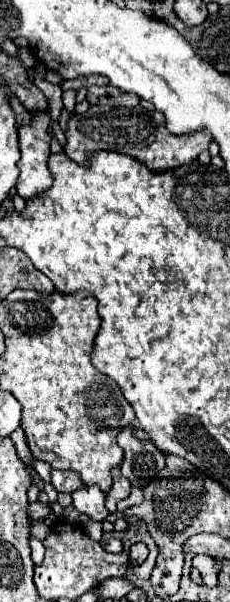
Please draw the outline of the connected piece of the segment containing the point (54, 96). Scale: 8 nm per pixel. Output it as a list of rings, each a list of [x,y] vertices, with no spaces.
[[[43,66],[35,68],[34,83],[43,91],[45,96],[49,99],[49,114],[51,123],[57,121],[63,109],[62,89],[61,86],[51,84],[44,79],[46,69]]]

